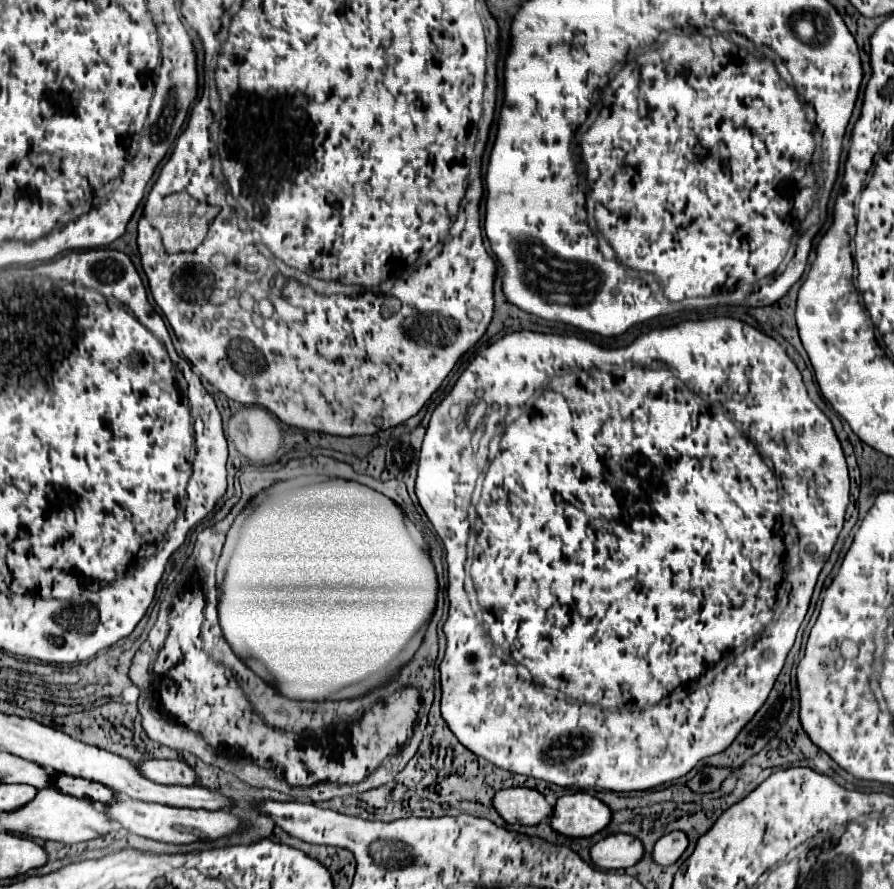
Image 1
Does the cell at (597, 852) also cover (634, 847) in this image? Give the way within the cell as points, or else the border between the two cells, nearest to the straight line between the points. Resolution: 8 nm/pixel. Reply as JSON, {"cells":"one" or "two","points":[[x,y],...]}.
{"cells":"one","points":[[619,852]]}

